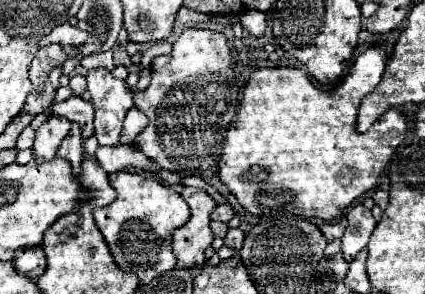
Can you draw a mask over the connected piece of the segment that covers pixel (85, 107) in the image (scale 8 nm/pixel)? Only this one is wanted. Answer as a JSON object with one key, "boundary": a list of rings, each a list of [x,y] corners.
{"boundary":[[[71,96],[65,102],[59,102],[53,108],[55,116],[65,116],[71,122],[77,122],[81,126],[81,136],[83,140],[93,136],[93,106],[89,102],[85,102],[79,96]]]}

